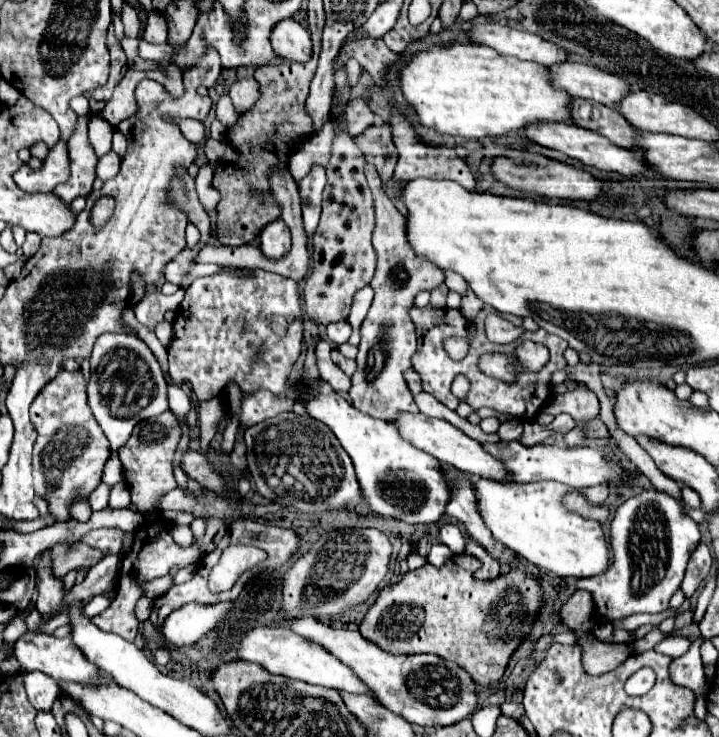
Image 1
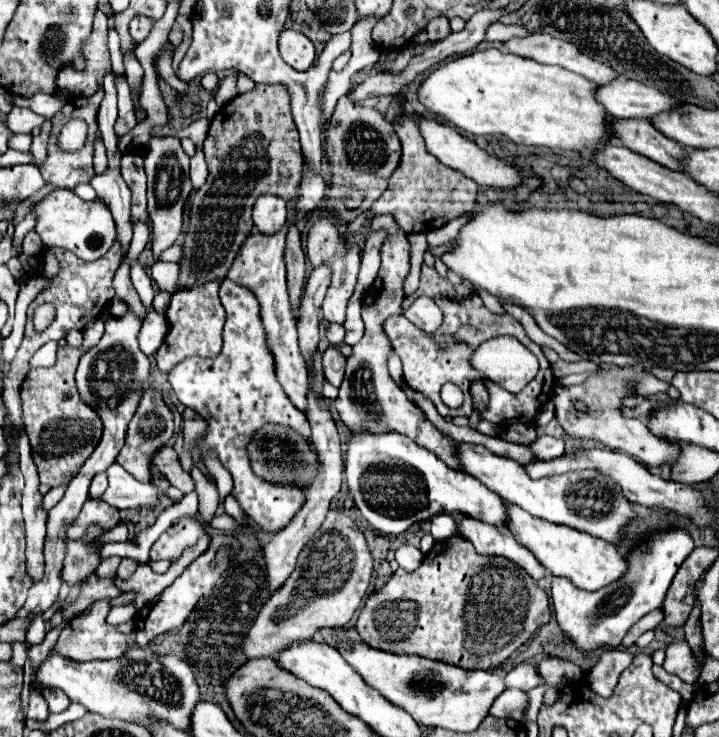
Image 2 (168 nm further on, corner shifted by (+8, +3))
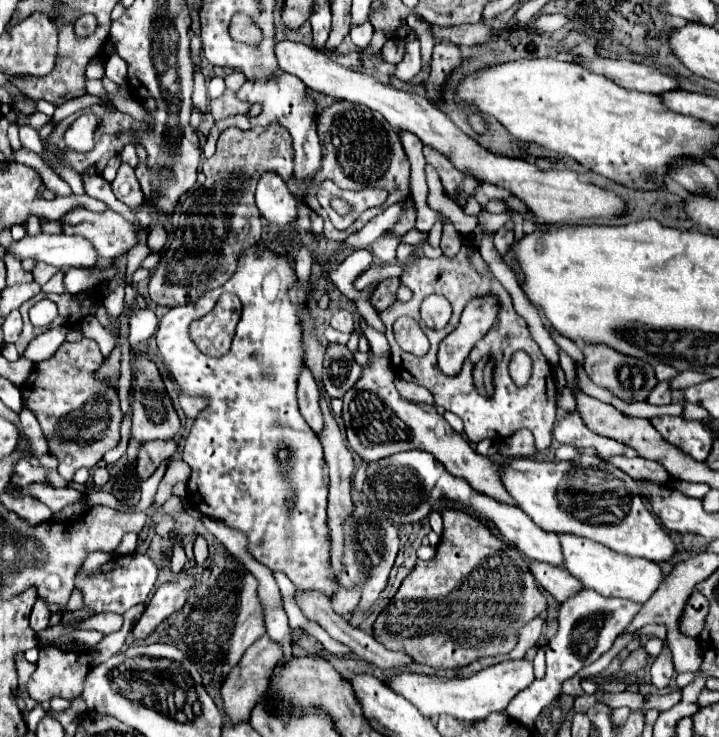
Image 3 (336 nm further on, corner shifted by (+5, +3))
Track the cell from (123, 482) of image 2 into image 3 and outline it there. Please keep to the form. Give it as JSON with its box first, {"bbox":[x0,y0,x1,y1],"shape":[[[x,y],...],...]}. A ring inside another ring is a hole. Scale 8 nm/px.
{"bbox":[22,484,84,512],"shape":[[[36,484],[36,486],[26,486],[22,488],[22,496],[34,496],[36,500],[44,502],[52,512],[62,510],[68,504],[74,504],[80,500],[84,492],[78,492],[74,488],[52,488],[52,486],[44,486],[44,484]]]}

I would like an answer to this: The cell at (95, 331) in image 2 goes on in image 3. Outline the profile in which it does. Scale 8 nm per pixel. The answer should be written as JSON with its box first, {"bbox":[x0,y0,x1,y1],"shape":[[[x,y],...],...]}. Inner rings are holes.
{"bbox":[20,340,122,482],"shape":[[[94,340],[64,342],[48,360],[34,364],[28,380],[20,386],[24,406],[30,408],[50,444],[50,454],[58,458],[60,476],[70,482],[78,468],[94,468],[102,456],[120,442],[122,410],[118,388],[112,384],[96,384],[96,368],[100,368],[100,348]]]}

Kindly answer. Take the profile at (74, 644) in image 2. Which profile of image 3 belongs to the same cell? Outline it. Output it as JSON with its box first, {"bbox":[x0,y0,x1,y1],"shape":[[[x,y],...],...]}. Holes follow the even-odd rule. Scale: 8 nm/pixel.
{"bbox":[28,646,88,702],"shape":[[[44,646],[40,648],[36,672],[28,680],[28,694],[36,702],[46,702],[52,696],[72,700],[82,692],[86,674],[88,658],[80,658],[78,652]]]}

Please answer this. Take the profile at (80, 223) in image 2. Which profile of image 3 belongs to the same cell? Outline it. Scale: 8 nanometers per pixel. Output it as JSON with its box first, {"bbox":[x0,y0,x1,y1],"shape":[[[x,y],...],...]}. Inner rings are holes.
{"bbox":[64,208,138,258],"shape":[[[76,208],[64,216],[64,234],[78,234],[92,242],[100,258],[116,258],[120,252],[128,252],[138,244],[136,222],[122,218],[114,210],[94,214],[84,208]]]}

